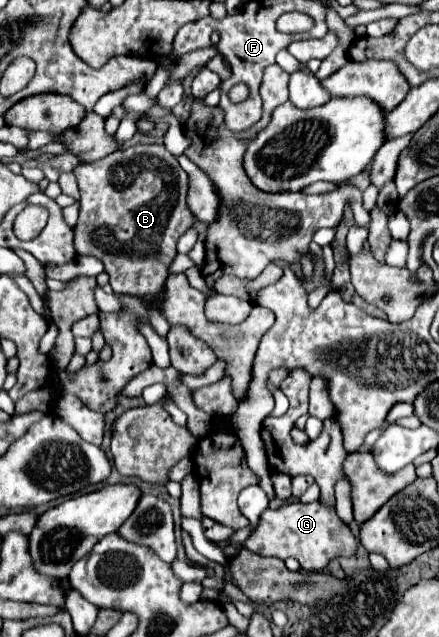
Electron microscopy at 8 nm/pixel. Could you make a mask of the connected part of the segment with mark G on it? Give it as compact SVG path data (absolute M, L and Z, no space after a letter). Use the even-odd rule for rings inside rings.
M294 501L280 509L266 509L260 515L258 529L242 543L242 547L262 557L294 557L304 571L322 571L336 557L352 557L358 549L358 541L352 529L336 515L334 507L324 507L320 501Z

